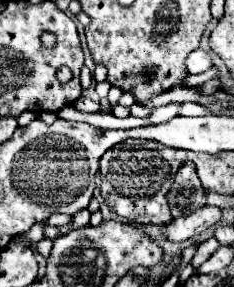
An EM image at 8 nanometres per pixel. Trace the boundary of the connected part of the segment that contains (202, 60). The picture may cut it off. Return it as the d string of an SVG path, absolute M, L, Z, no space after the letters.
M195 49L195 51L187 57L185 65L187 65L187 71L189 71L191 75L203 73L203 71L207 71L207 69L213 67L213 63L211 63L211 55L205 53L203 49Z

